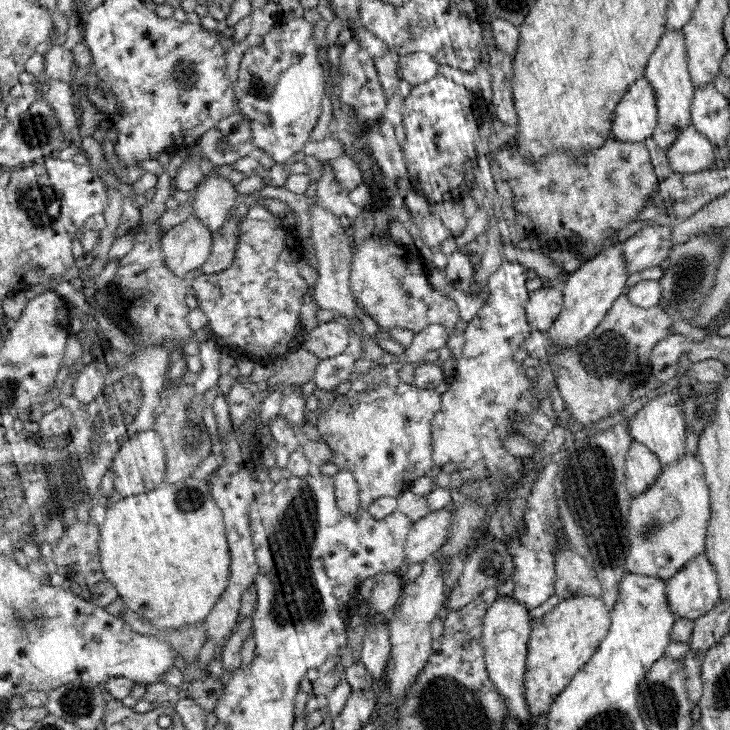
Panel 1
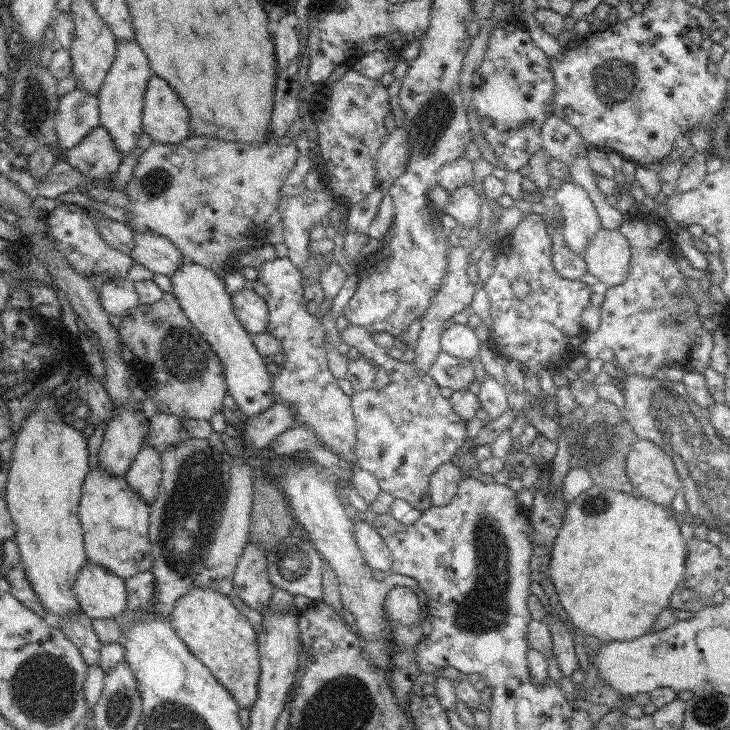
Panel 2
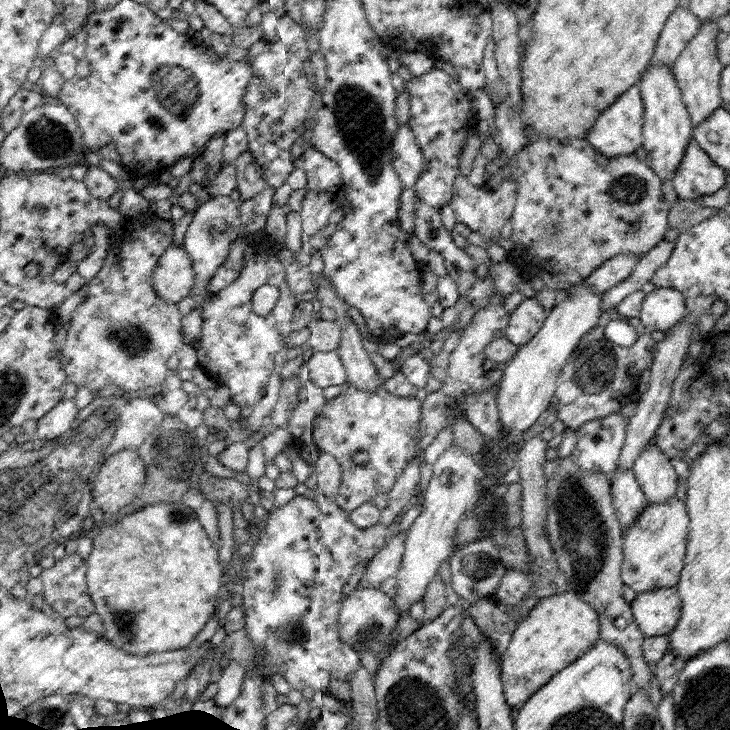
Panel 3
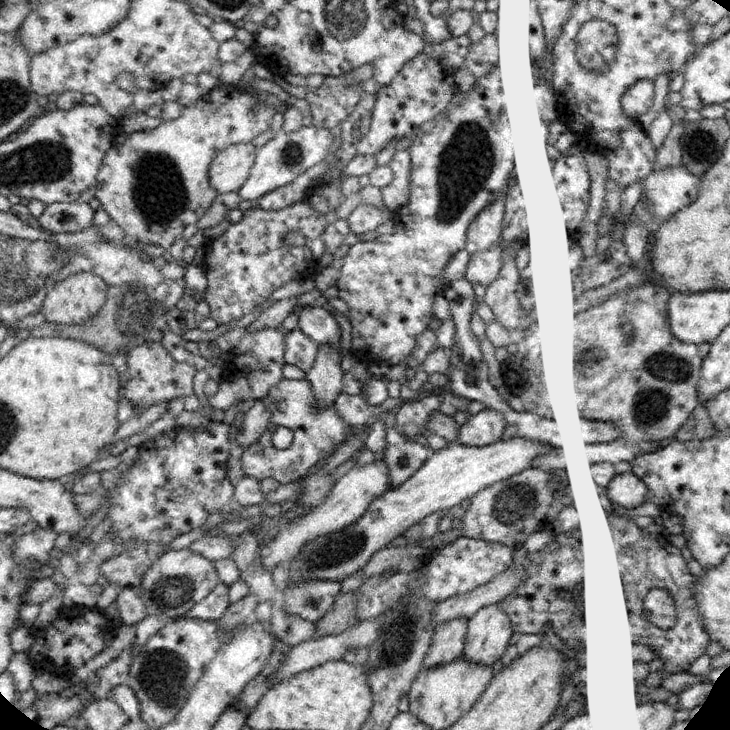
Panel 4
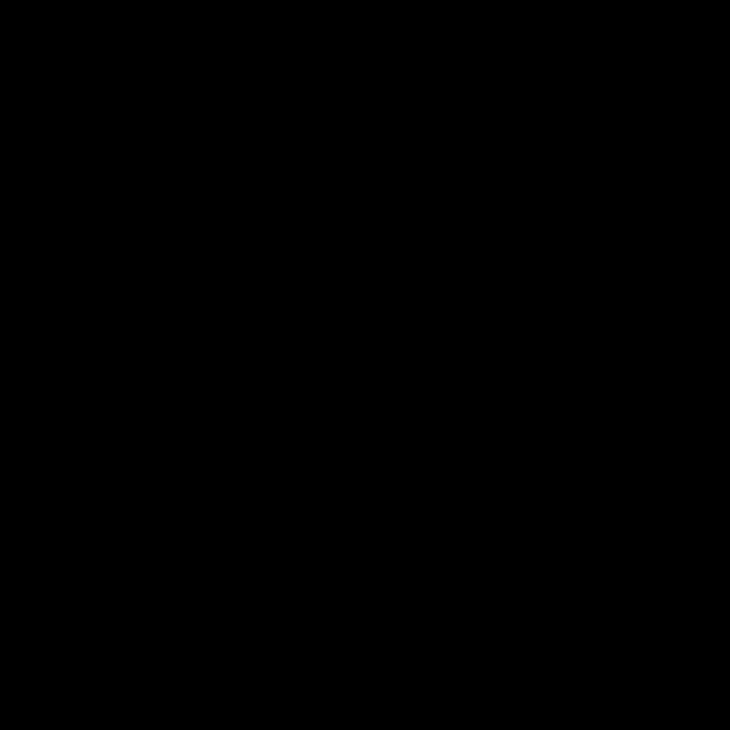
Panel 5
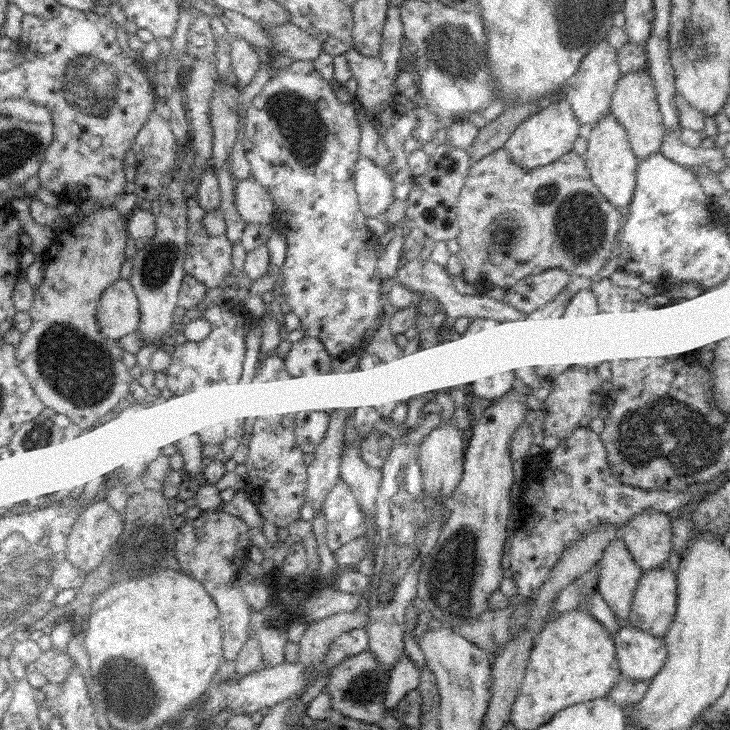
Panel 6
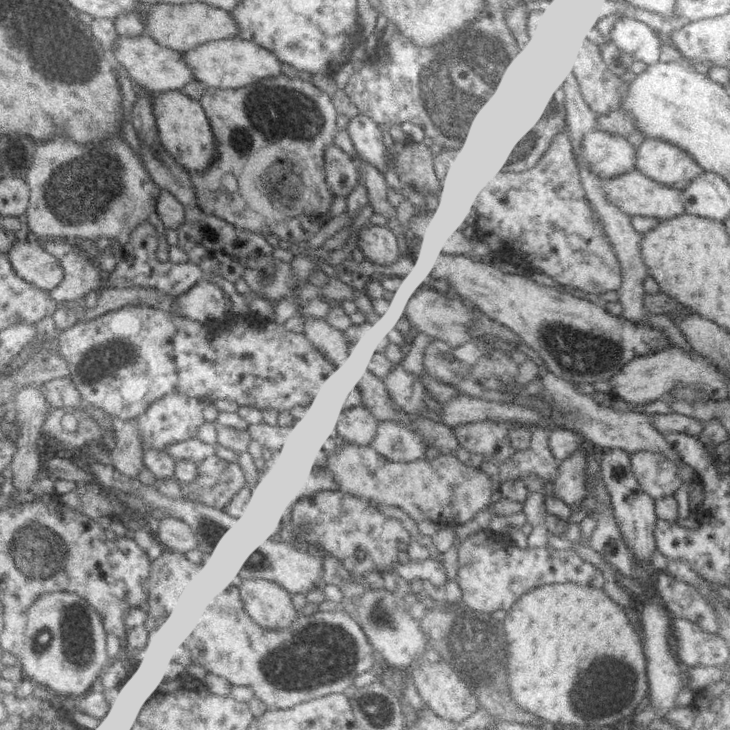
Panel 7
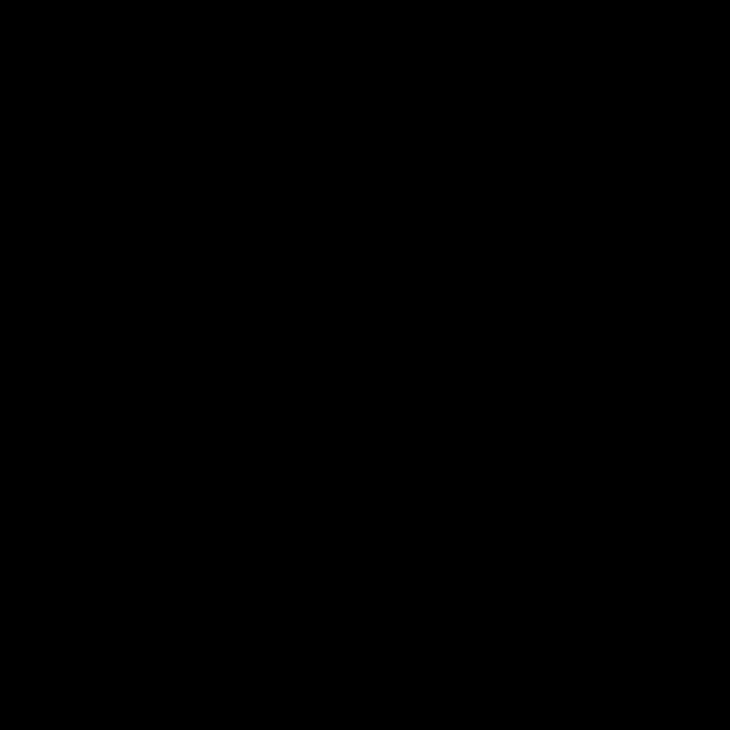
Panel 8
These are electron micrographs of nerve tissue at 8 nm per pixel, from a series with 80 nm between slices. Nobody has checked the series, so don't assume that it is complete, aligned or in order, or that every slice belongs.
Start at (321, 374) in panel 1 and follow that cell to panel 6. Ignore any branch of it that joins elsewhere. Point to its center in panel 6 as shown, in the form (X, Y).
(312, 425)

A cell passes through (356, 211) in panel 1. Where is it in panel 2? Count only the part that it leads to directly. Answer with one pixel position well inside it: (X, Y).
(463, 207)

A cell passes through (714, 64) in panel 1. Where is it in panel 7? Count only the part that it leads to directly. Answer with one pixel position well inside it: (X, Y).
(181, 27)

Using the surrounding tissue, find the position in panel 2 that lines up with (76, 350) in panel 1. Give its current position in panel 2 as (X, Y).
(714, 356)

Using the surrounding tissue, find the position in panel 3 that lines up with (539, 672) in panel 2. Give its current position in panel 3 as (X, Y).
(225, 685)

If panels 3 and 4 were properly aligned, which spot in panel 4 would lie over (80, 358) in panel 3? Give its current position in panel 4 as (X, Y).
(112, 180)

